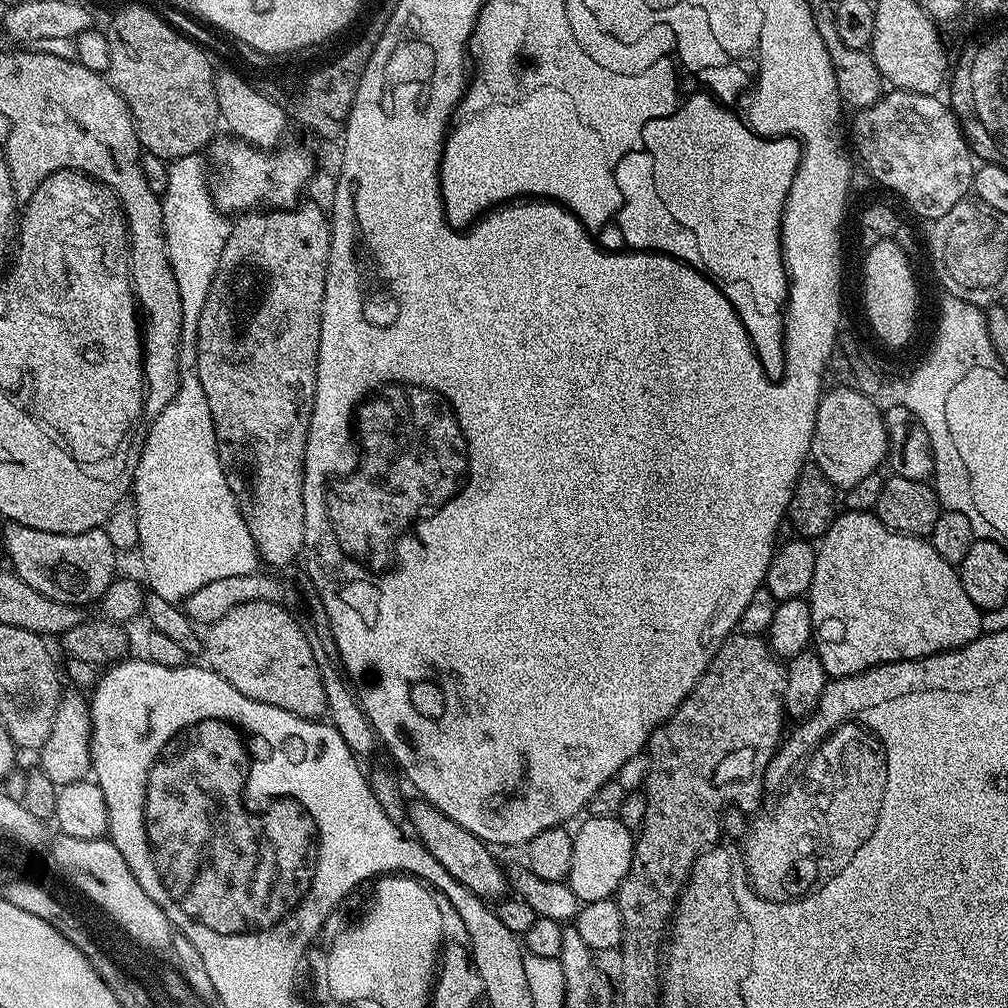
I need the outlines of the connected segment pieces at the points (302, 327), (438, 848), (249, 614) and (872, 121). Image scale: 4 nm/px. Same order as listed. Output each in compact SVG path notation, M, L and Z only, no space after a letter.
M311 202L237 215L229 227L220 265L198 318L196 373L202 390L206 390L214 422L216 453L240 507L240 517L246 522L246 530L250 530L250 538L254 538L256 553L272 570L299 561L304 551L304 451L316 397L322 302L331 241L329 213Z
M419 803L414 806L412 804L407 809L406 820L409 825L412 823L411 831L415 839L419 840L438 862L441 862L452 878L461 882L475 896L479 896L485 902L499 901L509 891L510 880L506 872L504 876L503 870L496 865L496 860L492 857L493 849L483 840L476 844L479 840L477 836L470 834L470 830L458 826L454 818L446 818L446 814L439 812L433 804Z
M255 600L234 606L234 610L218 618L218 622L207 625L202 640L202 656L208 659L205 660L207 667L226 678L226 682L230 682L234 690L246 694L246 698L278 706L278 710L290 710L290 714L298 714L307 720L319 720L327 713L328 706L323 676L314 658L313 641L305 625L301 621L300 625L286 609L284 604L275 604L269 600Z
M888 90L881 95L879 100L875 100L869 108L861 108L855 113L856 121L852 124L852 132L850 128L850 144L860 155L859 163L868 169L868 173L873 178L877 185L881 184L884 188L889 188L896 196L901 196L925 222L931 222L942 218L942 214L946 214L946 210L950 210L950 206L954 206L958 201L965 199L969 195L972 186L972 173L974 171L974 157L972 150L968 146L967 138L964 137L963 130L960 129L960 124L956 119L955 113L951 107L939 95L933 94L927 96L921 92L901 92L899 90Z

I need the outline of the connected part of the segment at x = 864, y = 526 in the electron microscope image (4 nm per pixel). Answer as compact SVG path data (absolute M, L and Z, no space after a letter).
M841 511L836 521L830 526L830 530L826 530L826 534L820 537L816 549L812 587L808 589L806 599L812 605L814 650L829 678L853 676L876 668L880 664L889 664L899 660L921 660L923 656L933 656L939 652L953 652L956 648L964 648L970 642L974 642L982 634L980 631L981 609L977 608L974 602L970 602L970 594L962 590L960 574L954 565L948 562L942 554L938 554L927 539L919 536L903 536L901 532L891 532L872 512Z

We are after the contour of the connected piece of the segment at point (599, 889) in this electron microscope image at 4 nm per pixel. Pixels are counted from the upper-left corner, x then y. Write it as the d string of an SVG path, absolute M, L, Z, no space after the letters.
M588 816L579 824L580 829L575 829L572 838L574 859L570 862L570 874L566 881L568 889L584 904L615 897L618 886L632 865L634 832L615 816Z

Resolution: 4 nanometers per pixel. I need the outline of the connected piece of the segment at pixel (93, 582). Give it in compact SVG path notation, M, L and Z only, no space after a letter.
M11 522L3 526L4 548L8 551L7 563L11 571L22 578L26 586L34 586L38 594L46 594L58 602L88 606L91 600L92 603L99 601L117 575L118 551L111 545L103 528L67 536L50 534L46 530L34 530L30 526Z

